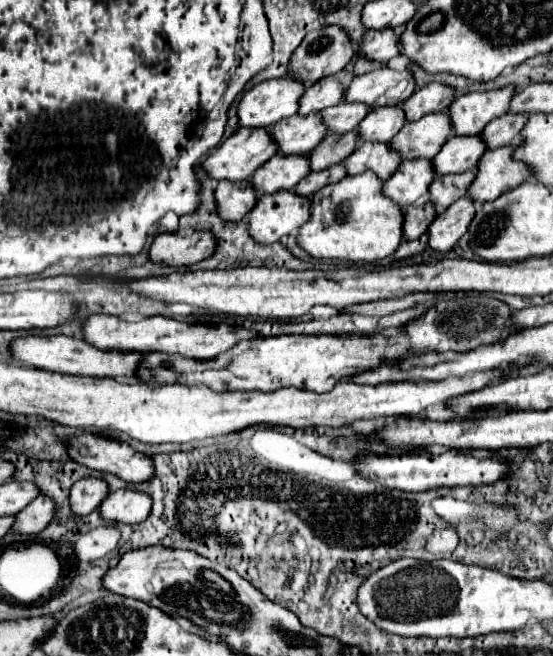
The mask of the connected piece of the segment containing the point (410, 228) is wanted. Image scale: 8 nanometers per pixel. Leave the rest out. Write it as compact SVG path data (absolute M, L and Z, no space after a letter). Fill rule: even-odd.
M424 202L422 206L408 206L404 210L404 240L416 240L420 238L428 226L438 216L436 206L432 202Z

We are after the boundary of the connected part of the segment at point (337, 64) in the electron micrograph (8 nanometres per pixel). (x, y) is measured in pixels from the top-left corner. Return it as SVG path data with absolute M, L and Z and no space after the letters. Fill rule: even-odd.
M334 24L324 26L302 40L290 60L288 72L306 86L312 86L324 76L338 74L354 54L354 46L346 30Z

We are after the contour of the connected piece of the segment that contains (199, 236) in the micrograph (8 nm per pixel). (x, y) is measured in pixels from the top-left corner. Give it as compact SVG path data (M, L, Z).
M196 230L190 236L174 234L158 234L150 246L148 258L152 262L162 262L166 266L188 266L196 264L204 258L210 258L218 246L214 232Z

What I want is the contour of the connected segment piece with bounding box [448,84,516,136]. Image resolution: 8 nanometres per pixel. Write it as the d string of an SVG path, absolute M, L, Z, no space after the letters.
M508 84L498 90L470 92L456 98L448 110L452 128L460 136L480 134L486 124L510 110L510 102L516 94L516 86Z

